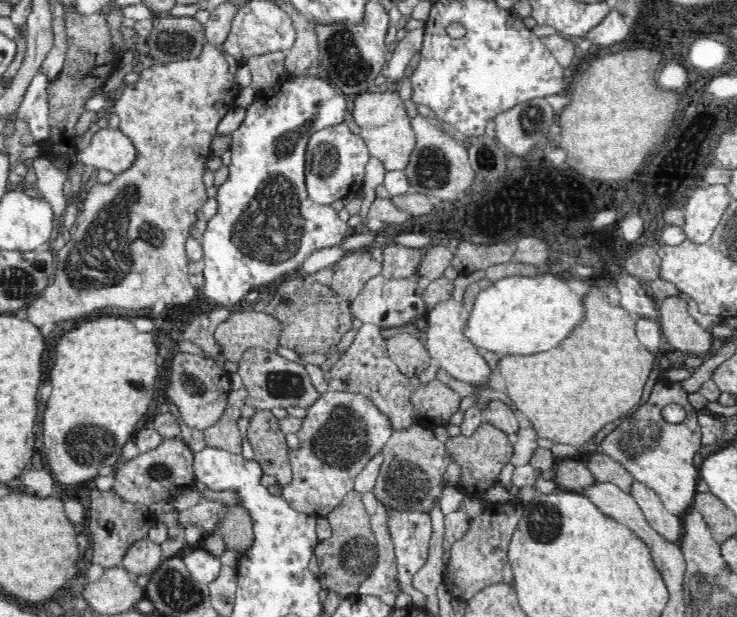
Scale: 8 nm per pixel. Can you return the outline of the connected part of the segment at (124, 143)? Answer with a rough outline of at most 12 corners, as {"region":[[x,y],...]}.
{"region":[[102,128],[78,162],[115,175],[134,162],[121,130]]}

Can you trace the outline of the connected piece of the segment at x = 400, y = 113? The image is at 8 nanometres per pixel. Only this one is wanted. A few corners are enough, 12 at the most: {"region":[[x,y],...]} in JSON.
{"region":[[394,88],[354,98],[353,117],[369,156],[404,170],[415,145]]}

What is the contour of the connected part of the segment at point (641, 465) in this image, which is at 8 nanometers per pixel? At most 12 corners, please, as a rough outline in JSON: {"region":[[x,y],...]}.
{"region":[[698,408],[670,442],[626,456],[612,438],[599,448],[654,490],[676,517],[692,506],[702,429]]}

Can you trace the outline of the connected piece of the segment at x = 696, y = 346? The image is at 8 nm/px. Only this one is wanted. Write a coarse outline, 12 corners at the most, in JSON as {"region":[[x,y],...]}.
{"region":[[679,295],[656,301],[662,336],[711,356],[713,336]]}

